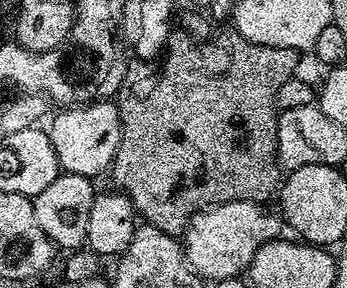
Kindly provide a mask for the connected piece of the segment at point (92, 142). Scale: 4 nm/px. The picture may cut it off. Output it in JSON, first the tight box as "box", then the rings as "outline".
{"box":[47,100,121,179],"outline":[[[113,100],[91,102],[88,106],[70,106],[62,109],[61,114],[50,126],[47,133],[51,144],[55,144],[55,154],[62,171],[78,174],[84,178],[96,179],[110,169],[113,158],[121,143],[121,111]]]}

